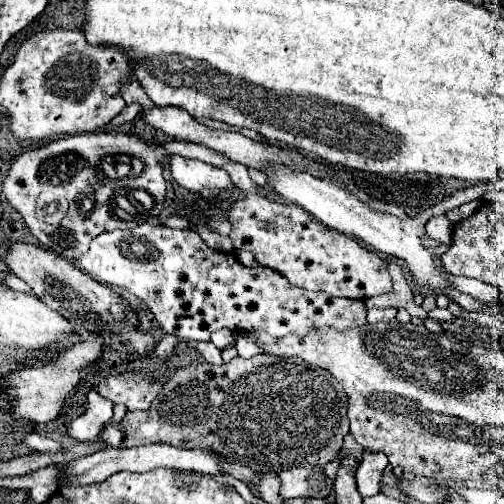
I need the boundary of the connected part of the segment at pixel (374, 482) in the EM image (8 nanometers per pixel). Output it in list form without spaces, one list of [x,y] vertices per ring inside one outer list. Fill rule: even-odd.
[[[363,453],[363,461],[357,467],[355,479],[361,497],[373,497],[381,491],[381,477],[387,467],[387,457],[383,453]]]

